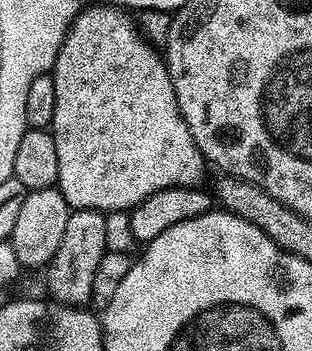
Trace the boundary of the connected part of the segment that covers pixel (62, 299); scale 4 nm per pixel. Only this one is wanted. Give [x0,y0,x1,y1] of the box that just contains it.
[45,210,108,307]

